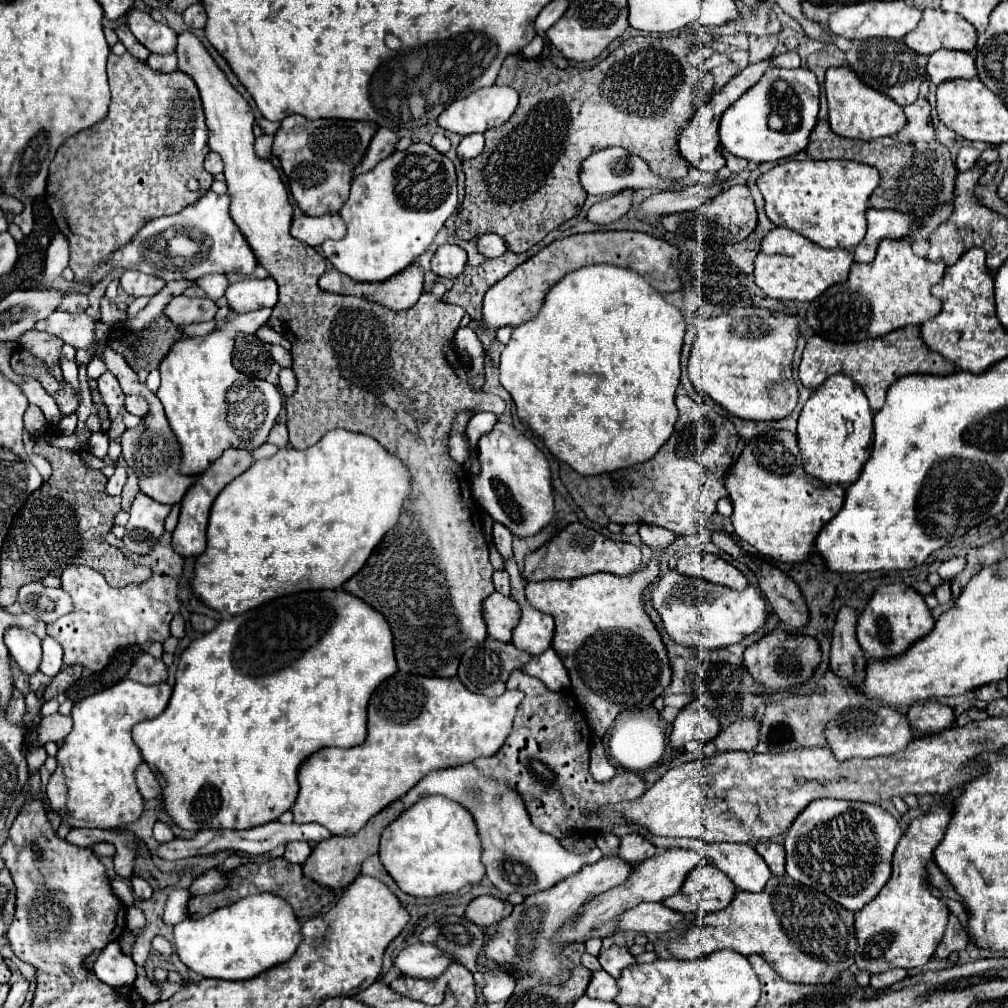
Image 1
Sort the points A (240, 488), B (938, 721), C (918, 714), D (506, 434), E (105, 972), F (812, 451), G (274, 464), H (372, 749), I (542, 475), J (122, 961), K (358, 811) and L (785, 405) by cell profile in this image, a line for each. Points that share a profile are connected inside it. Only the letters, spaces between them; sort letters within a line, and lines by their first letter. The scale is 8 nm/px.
A G
B C
D I
E J
F
H K
L

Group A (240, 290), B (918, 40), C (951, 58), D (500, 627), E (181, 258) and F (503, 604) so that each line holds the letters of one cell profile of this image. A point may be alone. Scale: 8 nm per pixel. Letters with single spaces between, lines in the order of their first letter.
A
B
C
D F
E

